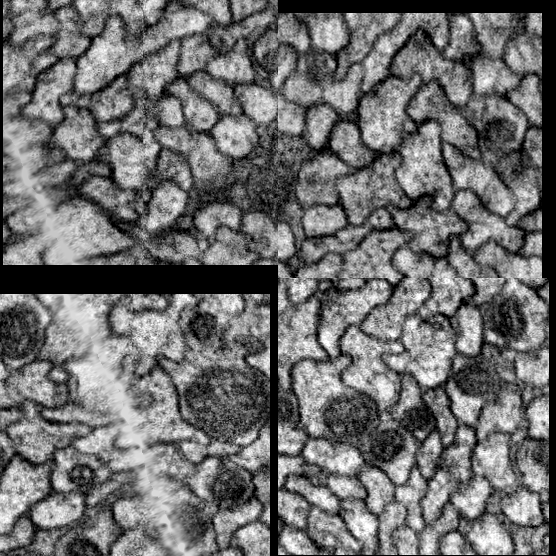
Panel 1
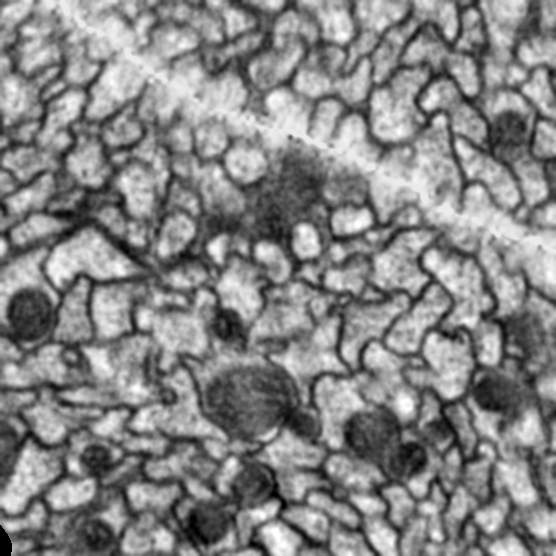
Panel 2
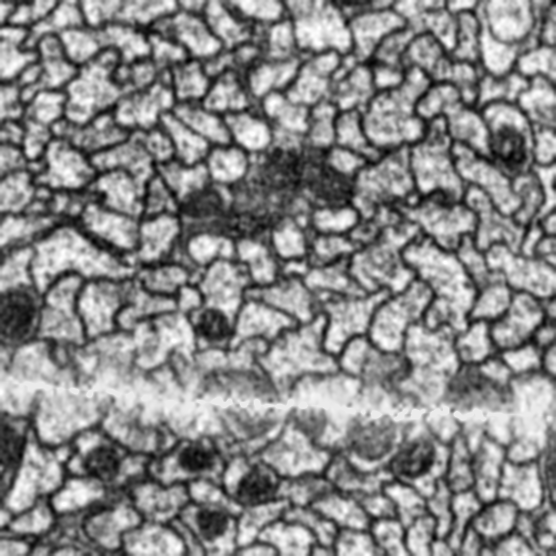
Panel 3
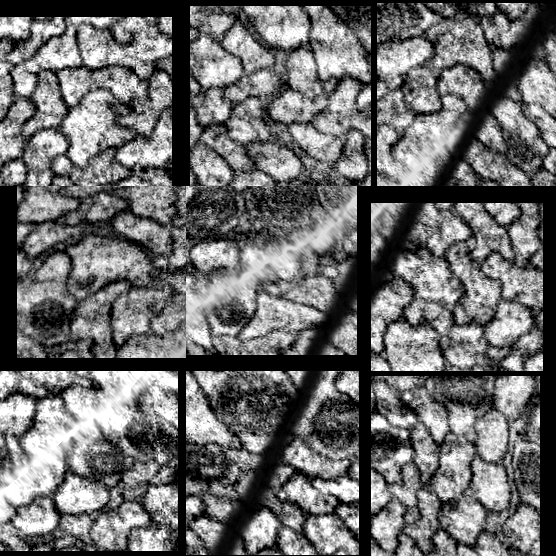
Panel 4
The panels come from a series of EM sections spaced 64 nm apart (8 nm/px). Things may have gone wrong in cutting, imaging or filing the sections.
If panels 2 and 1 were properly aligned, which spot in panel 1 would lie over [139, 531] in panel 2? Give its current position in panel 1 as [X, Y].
[127, 550]

